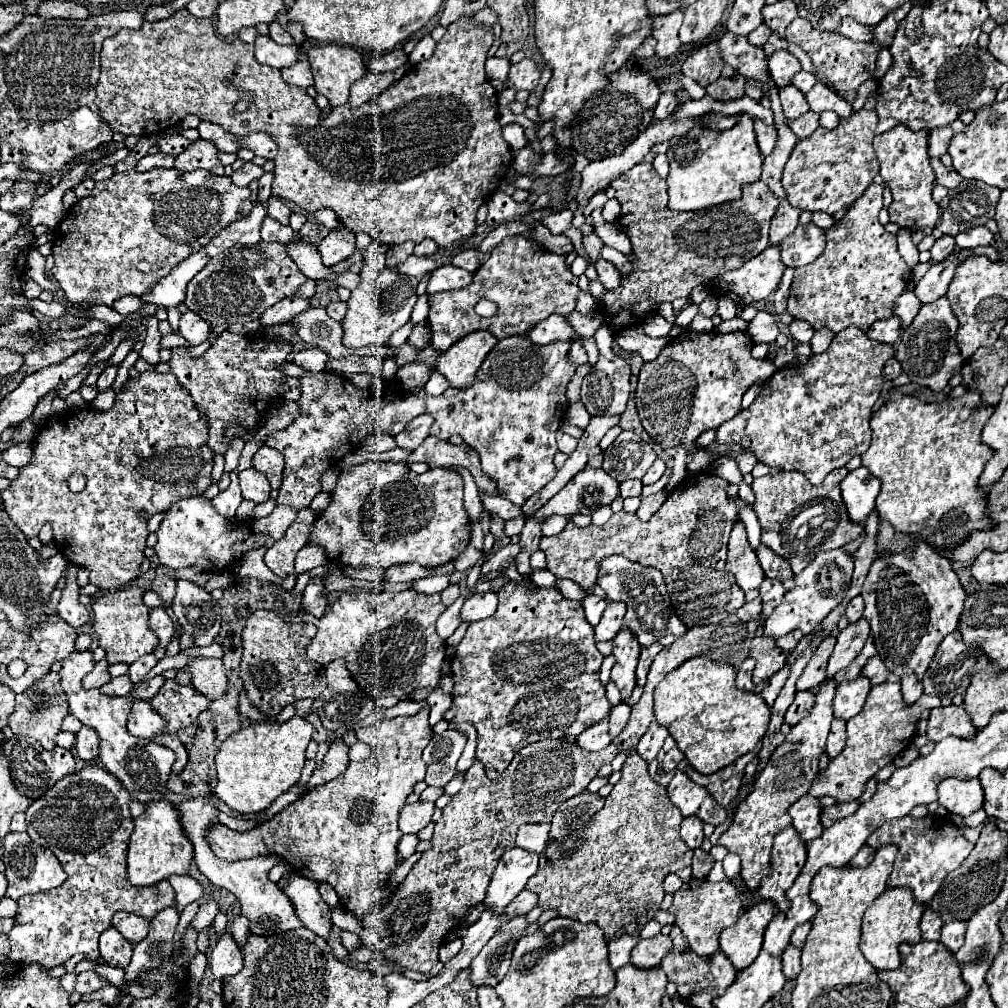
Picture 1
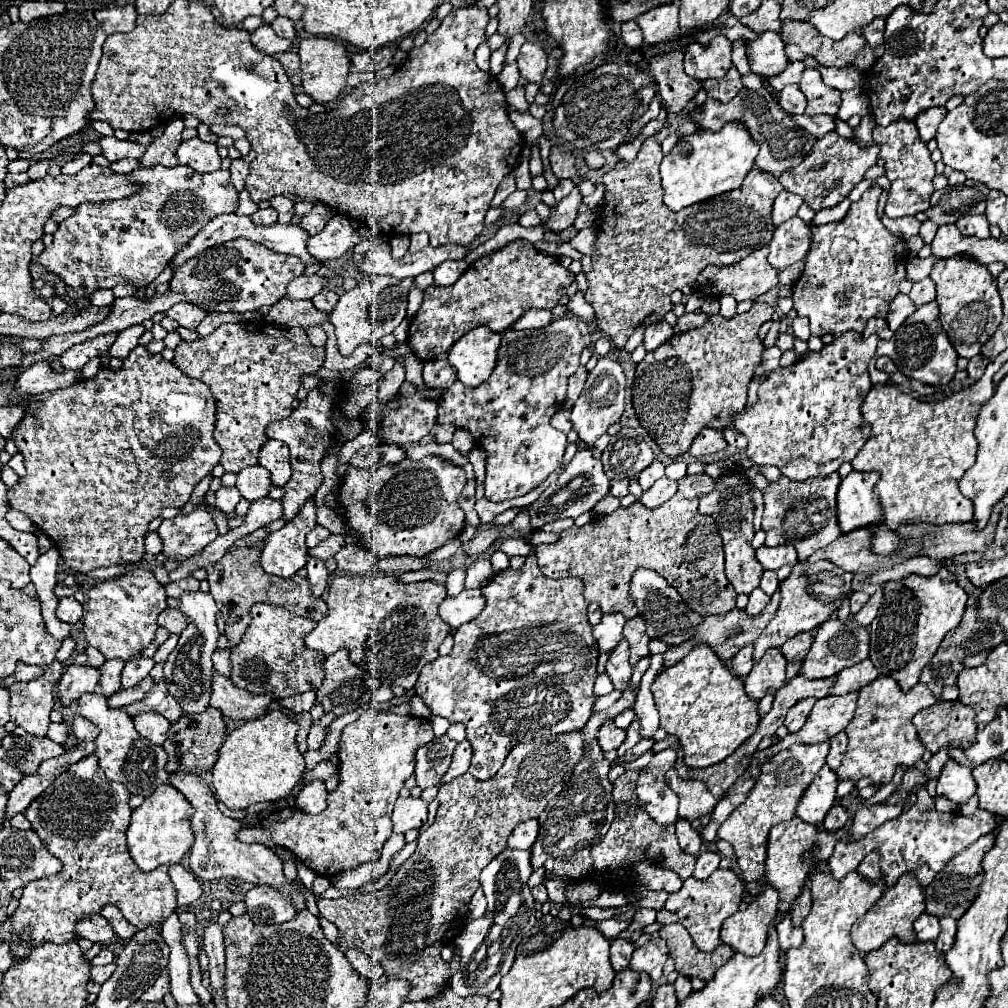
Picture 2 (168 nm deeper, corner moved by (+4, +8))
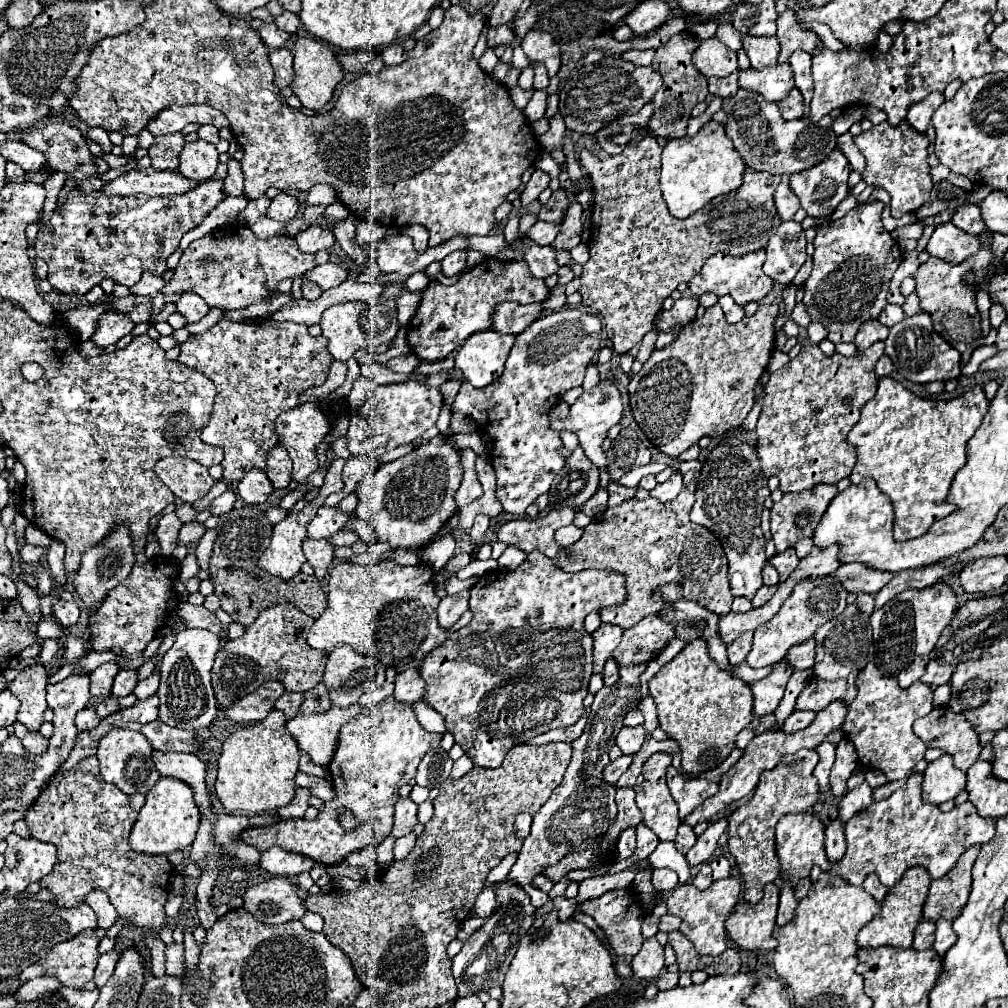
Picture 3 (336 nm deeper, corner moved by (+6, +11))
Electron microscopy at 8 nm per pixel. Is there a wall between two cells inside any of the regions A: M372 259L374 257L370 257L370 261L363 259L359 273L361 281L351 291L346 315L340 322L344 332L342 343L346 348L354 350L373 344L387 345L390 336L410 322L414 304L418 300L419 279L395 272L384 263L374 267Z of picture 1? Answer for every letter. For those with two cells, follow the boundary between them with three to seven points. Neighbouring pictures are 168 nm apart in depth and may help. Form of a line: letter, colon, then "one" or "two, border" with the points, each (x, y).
A: one

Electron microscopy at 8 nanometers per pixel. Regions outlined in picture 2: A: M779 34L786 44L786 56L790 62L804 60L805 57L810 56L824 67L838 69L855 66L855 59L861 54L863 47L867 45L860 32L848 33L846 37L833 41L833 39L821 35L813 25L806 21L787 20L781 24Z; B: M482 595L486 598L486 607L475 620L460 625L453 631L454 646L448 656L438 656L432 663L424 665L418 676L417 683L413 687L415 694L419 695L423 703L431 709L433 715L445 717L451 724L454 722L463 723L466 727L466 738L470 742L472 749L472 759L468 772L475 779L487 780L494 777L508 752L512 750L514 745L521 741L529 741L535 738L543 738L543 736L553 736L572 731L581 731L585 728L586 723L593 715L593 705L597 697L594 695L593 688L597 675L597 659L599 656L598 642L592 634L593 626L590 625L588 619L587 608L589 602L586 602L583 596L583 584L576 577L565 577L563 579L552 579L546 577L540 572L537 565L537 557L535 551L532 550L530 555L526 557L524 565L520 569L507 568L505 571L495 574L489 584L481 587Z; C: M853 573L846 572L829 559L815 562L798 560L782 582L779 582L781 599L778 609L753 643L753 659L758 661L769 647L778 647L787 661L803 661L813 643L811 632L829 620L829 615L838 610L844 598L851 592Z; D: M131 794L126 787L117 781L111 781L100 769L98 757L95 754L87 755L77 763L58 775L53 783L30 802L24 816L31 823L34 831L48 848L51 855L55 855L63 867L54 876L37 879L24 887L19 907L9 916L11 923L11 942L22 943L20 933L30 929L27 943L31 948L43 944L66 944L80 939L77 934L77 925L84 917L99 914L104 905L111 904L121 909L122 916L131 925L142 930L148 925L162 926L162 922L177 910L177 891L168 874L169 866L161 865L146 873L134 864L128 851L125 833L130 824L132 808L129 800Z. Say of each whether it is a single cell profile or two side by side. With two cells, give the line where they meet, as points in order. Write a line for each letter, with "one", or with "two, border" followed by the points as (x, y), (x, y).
A: one
B: one
C: two, border (810, 632), (797, 632), (778, 647)
D: one

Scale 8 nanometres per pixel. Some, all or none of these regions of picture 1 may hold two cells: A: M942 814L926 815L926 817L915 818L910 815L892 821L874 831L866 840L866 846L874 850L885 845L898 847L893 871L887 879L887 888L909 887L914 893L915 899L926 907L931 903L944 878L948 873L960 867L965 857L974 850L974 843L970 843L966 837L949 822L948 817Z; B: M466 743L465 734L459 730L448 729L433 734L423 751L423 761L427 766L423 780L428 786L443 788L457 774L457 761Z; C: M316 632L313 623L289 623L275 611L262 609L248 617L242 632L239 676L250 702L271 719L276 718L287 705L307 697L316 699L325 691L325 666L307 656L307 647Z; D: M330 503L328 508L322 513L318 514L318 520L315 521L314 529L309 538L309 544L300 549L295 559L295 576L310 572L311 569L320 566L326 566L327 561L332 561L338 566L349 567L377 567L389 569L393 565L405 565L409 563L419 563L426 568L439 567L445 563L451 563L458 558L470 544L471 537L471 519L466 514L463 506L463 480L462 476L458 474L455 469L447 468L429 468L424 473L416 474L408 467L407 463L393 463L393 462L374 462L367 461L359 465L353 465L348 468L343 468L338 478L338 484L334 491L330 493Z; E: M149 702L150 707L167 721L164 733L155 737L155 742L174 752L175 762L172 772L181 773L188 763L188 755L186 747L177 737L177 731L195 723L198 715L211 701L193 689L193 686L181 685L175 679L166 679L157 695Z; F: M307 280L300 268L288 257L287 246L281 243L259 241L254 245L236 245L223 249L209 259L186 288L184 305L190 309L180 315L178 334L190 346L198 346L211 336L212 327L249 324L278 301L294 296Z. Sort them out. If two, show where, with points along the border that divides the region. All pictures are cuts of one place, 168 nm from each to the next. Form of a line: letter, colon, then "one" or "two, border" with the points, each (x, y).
A: one
B: one
C: one
D: two, border (309, 544), (319, 544), (329, 560)
E: one
F: two, border (189, 310), (193, 310), (212, 326)

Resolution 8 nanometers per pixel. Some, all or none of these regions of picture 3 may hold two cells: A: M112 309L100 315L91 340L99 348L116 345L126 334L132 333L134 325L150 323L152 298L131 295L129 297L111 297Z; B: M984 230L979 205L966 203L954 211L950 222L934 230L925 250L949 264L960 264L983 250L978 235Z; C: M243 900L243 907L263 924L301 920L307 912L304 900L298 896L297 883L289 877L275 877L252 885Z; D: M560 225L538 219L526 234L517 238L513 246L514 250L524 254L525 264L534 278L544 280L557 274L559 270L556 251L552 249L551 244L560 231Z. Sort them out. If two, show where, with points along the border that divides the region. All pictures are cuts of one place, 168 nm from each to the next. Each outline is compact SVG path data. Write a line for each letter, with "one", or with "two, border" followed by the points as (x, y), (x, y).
A: two, border (112, 309), (124, 312), (134, 324)
B: two, border (951, 220), (954, 225), (965, 232), (977, 236)
C: one
D: two, border (520, 235), (526, 247), (529, 244), (550, 246)

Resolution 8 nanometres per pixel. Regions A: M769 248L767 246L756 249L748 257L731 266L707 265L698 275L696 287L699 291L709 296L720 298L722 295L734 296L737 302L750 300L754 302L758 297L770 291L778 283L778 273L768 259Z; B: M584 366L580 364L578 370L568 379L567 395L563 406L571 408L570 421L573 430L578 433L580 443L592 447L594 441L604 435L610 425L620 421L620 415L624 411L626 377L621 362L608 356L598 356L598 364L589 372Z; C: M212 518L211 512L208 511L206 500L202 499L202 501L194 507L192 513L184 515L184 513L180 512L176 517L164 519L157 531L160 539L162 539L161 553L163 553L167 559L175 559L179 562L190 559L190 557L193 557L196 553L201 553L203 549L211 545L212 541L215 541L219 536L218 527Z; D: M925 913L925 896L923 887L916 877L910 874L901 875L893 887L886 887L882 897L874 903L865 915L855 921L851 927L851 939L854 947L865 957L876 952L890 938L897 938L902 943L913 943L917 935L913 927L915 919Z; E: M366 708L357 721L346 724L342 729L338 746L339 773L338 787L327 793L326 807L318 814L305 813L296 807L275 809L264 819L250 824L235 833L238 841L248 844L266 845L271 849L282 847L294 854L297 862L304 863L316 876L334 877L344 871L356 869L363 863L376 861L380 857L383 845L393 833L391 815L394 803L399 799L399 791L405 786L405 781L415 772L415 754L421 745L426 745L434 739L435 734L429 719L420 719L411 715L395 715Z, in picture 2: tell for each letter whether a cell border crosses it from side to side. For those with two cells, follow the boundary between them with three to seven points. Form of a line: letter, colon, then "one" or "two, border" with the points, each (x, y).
A: one
B: two, border (589, 372), (576, 400), (570, 407)
C: one
D: one
E: one

